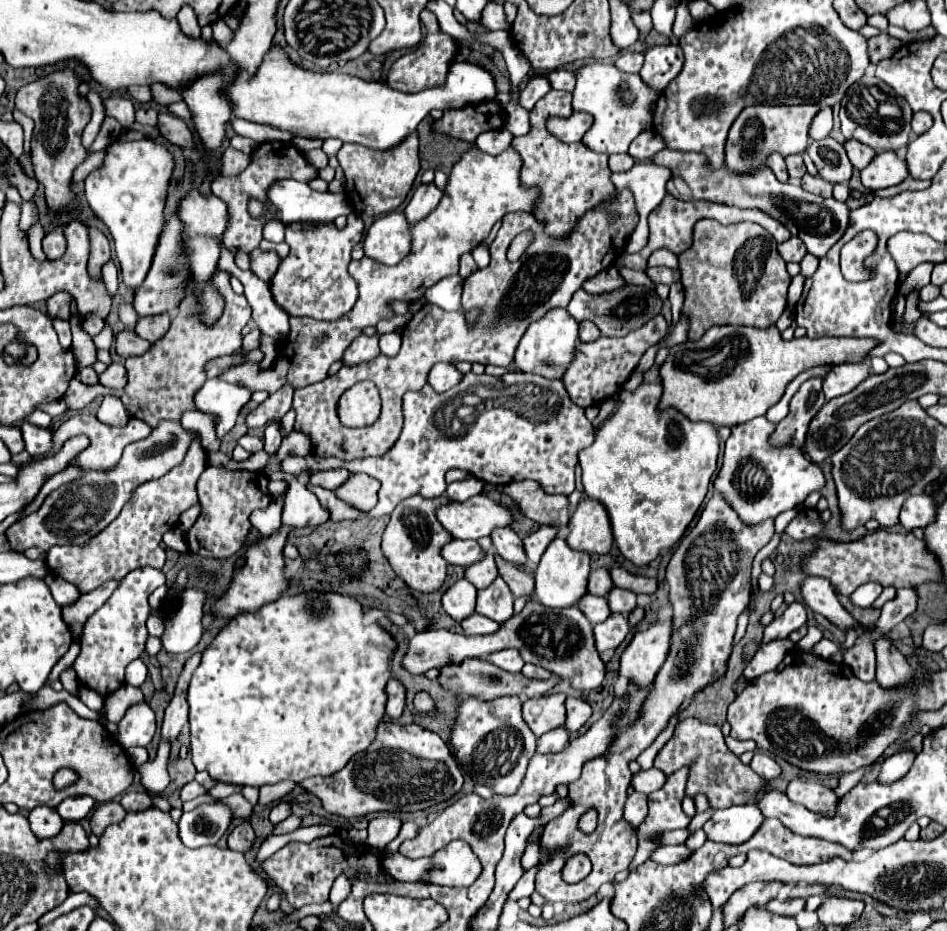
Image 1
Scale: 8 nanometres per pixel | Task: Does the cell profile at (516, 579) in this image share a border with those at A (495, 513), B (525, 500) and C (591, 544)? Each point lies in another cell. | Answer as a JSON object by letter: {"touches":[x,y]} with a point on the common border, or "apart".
{"A":"apart","B":"apart","C":"apart"}

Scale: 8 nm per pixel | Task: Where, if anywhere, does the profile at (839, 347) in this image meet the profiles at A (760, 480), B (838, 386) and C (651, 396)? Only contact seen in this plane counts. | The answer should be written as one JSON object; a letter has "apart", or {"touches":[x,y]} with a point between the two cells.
{"A":{"touches":[748,420]},"B":{"touches":[850,363]},"C":{"touches":[681,411]}}

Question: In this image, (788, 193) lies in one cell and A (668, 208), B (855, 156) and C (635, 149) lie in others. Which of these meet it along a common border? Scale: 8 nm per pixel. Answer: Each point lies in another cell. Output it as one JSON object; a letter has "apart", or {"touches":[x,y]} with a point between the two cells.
{"A":{"touches":[734,206]},"B":"apart","C":{"touches":[657,153]}}

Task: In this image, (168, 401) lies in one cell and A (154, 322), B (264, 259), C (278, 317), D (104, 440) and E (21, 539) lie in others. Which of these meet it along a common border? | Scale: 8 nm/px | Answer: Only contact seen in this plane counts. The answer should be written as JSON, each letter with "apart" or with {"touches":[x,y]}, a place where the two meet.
{"A":{"touches":[166,330]},"B":"apart","C":{"touches":[249,306]},"D":{"touches":[142,421]},"E":{"touches":[165,419]}}

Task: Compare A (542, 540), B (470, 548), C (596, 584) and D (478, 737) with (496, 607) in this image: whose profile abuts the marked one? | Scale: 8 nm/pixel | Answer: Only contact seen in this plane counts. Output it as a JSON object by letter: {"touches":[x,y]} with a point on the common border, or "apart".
{"A":"apart","B":"apart","C":"apart","D":"apart"}

